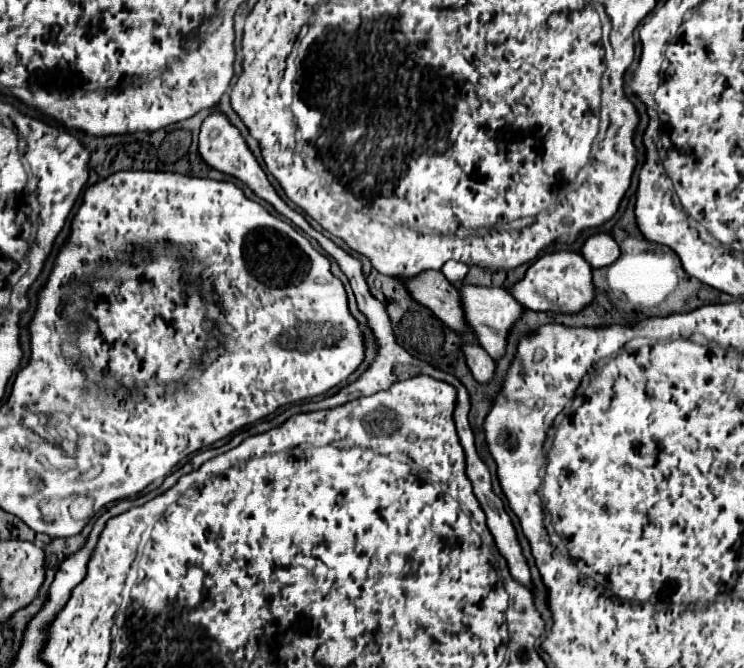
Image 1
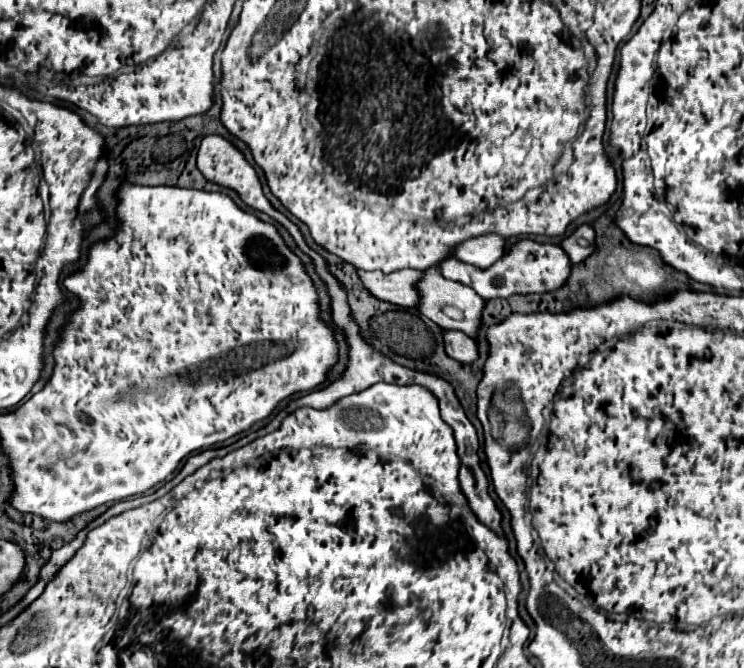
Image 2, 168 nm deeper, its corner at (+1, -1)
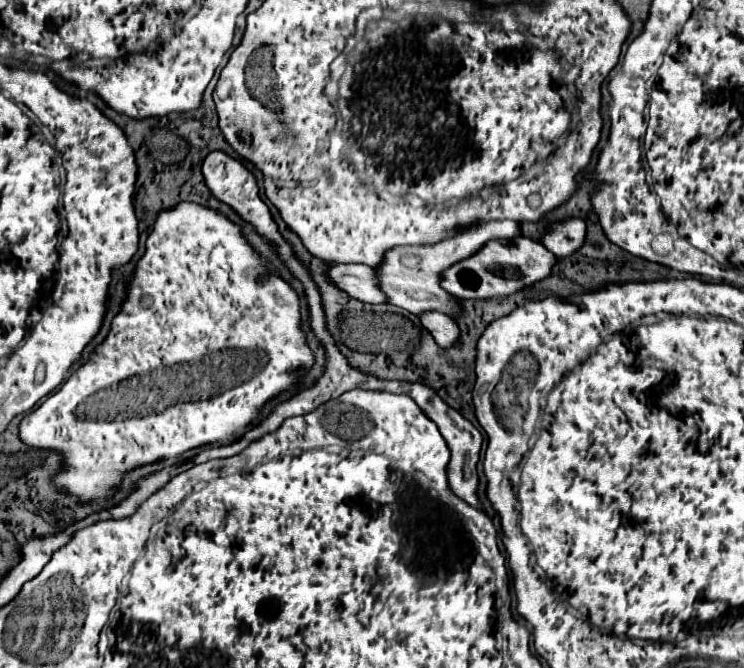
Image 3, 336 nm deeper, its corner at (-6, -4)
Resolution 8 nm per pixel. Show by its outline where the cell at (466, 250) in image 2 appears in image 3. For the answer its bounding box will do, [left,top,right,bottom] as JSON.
[377,221,521,319]

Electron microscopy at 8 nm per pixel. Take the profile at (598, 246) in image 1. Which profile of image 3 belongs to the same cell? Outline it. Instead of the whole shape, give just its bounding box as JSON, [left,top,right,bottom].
[541,219,585,259]

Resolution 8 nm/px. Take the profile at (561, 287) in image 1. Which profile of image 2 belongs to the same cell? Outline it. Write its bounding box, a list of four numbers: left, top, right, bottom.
[442,240,570,300]

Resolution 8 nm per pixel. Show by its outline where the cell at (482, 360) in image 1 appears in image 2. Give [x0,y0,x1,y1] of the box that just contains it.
[444,330,478,364]

